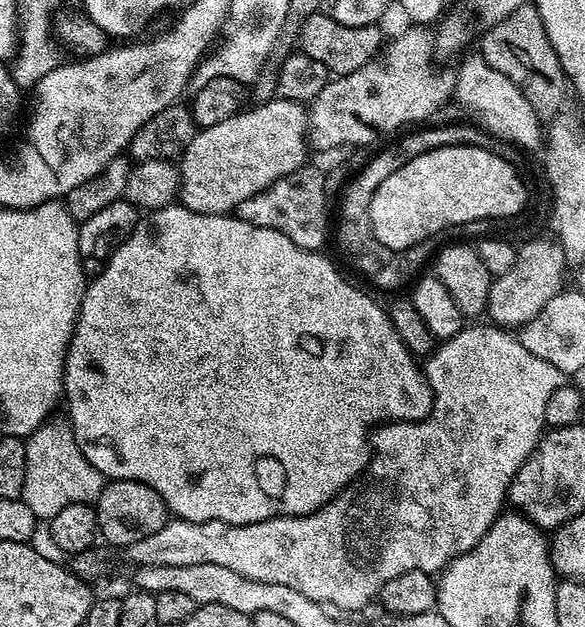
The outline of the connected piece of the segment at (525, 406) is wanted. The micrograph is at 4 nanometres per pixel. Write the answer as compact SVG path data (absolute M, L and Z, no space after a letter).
M482 323L467 324L456 336L441 342L425 358L426 381L434 392L434 408L430 416L425 421L390 421L377 426L372 433L370 464L366 466L366 472L361 480L343 489L315 513L309 513L303 517L273 517L270 521L262 521L262 529L242 527L242 533L254 533L254 537L258 537L258 541L254 541L250 549L242 549L242 553L250 553L250 557L242 557L242 575L253 581L280 583L284 587L292 587L292 591L300 591L300 595L308 599L319 603L324 601L336 603L336 607L350 611L350 609L364 608L373 597L375 600L381 594L384 583L388 583L388 579L396 579L396 575L404 575L413 569L419 569L431 575L437 574L454 558L464 555L472 547L476 547L476 543L480 543L480 539L492 527L498 514L503 512L509 487L518 469L532 455L533 449L543 437L546 425L545 408L548 407L552 393L567 384L568 375L560 371L560 367L552 367L552 363L530 354L528 347L524 347L524 343L513 332L493 323L478 324Z

